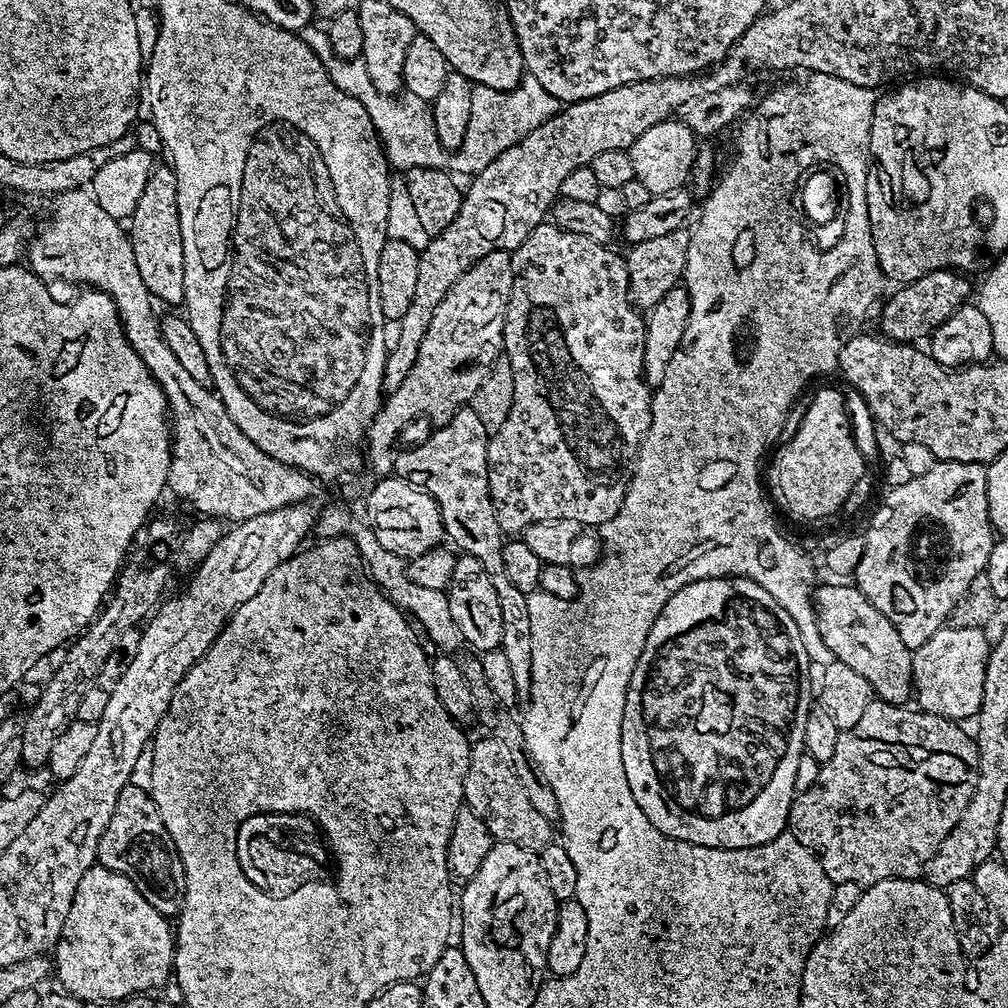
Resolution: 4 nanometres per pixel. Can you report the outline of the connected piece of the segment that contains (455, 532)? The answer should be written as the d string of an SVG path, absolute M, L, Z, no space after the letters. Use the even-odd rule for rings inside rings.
M470 406L459 410L439 425L441 428L429 431L424 441L405 447L394 456L394 472L405 484L430 494L440 507L445 537L460 547L466 556L478 558L498 594L498 607L502 609L502 642L499 648L510 662L514 673L514 690L517 701L527 701L532 692L532 635L530 634L530 606L525 592L518 590L504 569L505 537L498 526L496 511L488 485L488 441L490 434L478 414Z

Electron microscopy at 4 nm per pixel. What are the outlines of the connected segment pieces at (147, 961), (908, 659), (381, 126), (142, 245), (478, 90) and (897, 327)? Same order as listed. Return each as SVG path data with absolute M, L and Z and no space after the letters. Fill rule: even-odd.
M99 864L92 866L90 870L82 876L81 882L75 890L74 901L71 902L70 911L66 916L66 922L63 923L62 934L54 946L54 974L59 978L61 989L69 995L78 997L81 1002L93 1002L98 1004L102 1001L124 1000L126 997L134 995L143 995L154 992L154 989L162 987L171 979L175 965L175 935L169 922L169 919L150 905L146 898L142 897L132 882L125 875L120 875L116 871L111 871Z
M821 583L814 592L818 634L822 634L822 642L826 642L832 659L846 662L850 670L862 674L879 699L903 705L907 701L904 699L907 696L909 699L914 692L913 649L908 648L902 638L898 638L898 630L890 626L890 618L886 618L886 614L878 614L878 610L874 610L874 606L870 606L868 599L851 583L832 583L836 584Z
M311 23L307 24L306 29L308 32L298 33L302 42L306 42L306 46L310 46L310 50L314 50L314 54L322 62L322 66L328 72L334 86L338 90L342 90L342 94L350 94L350 98L354 98L362 104L376 131L376 138L380 141L380 147L384 149L384 158L389 165L393 169L400 168L399 170L444 168L447 164L444 162L445 149L436 146L433 147L432 156L420 156L420 148L426 147L427 144L430 144L430 146L436 144L436 135L432 127L424 126L424 128L420 128L421 105L411 98L395 100L392 97L395 95L374 86L370 74L366 71L366 62L363 58L354 60L338 58L338 54L334 50L330 50L330 38L323 27L319 28L315 23Z
M171 166L153 167L149 181L139 195L130 217L130 239L134 258L138 261L138 274L146 282L146 290L164 304L184 303L184 251L182 226L178 214L178 178Z
M525 74L516 87L503 92L481 84L473 87L470 94L470 126L466 126L466 138L462 138L462 146L451 153L447 167L453 173L461 172L465 178L471 178L486 170L498 154L510 150L530 130L542 126L558 111L558 102L549 92L542 90L538 78Z
M945 270L931 272L922 278L910 281L909 284L900 284L897 292L888 301L887 299L883 301L884 309L883 304L879 309L879 312L881 311L879 331L887 339L895 340L897 344L915 345L920 342L916 340L923 341L931 337L935 328L942 326L942 322L946 322L946 318L950 318L954 310L969 303L974 292L974 284L964 276L967 275L956 270Z

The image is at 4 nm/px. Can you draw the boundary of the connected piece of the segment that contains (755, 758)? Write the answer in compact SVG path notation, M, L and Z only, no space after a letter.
M719 576L690 582L668 599L634 666L634 674L628 683L620 731L622 766L626 770L626 782L630 782L630 794L634 794L634 802L642 806L642 814L650 818L659 832L675 840L711 848L762 846L762 842L770 842L782 835L787 829L790 806L797 793L794 773L798 770L801 756L805 755L806 714L814 703L814 684L813 681L812 684L808 681L808 668L810 669L810 661L806 646L802 646L802 634L798 634L794 618L790 618L790 614L786 614L786 610L778 606L770 590L762 590L762 586L758 586L758 582L750 578Z

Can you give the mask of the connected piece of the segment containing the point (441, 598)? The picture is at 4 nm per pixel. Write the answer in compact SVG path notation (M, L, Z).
M361 526L356 536L354 535L354 548L358 556L360 552L360 560L364 563L363 571L367 579L371 580L388 597L390 603L404 613L405 617L422 622L422 626L426 626L426 634L430 634L430 642L434 642L437 650L444 654L456 654L461 651L464 639L458 626L454 626L447 591L430 590L410 581L405 561L382 547L378 538L374 538L371 528L367 526Z

